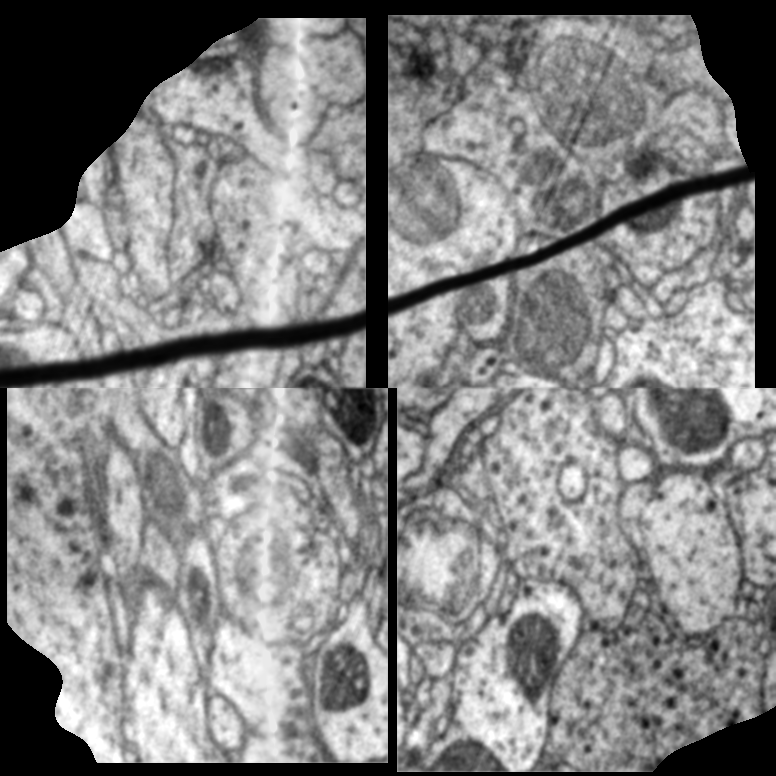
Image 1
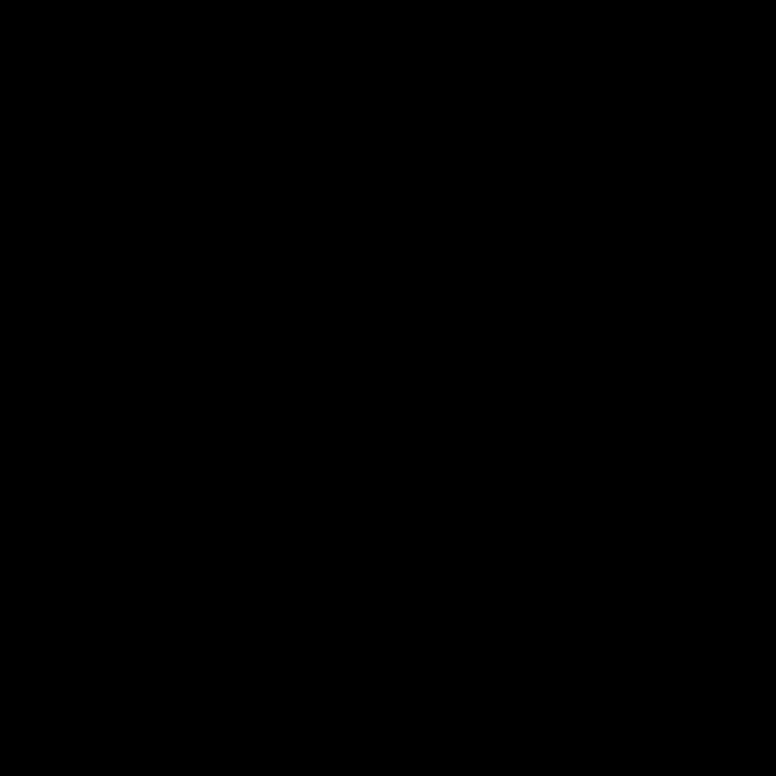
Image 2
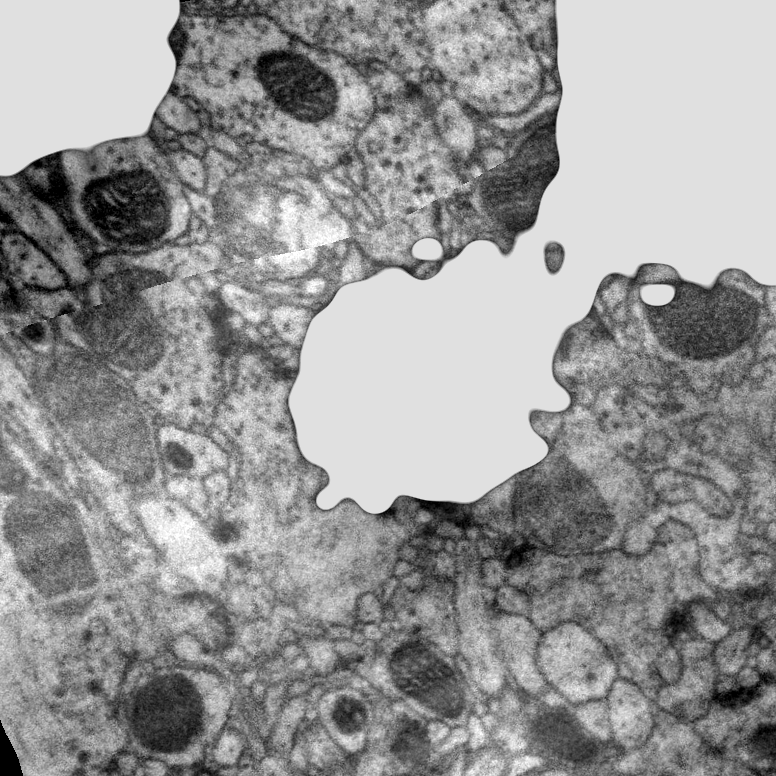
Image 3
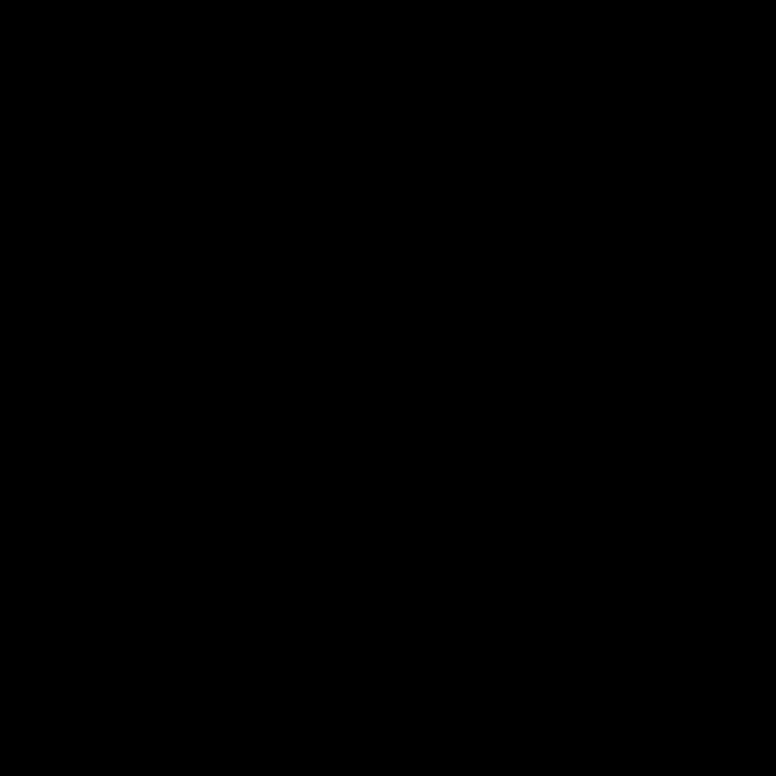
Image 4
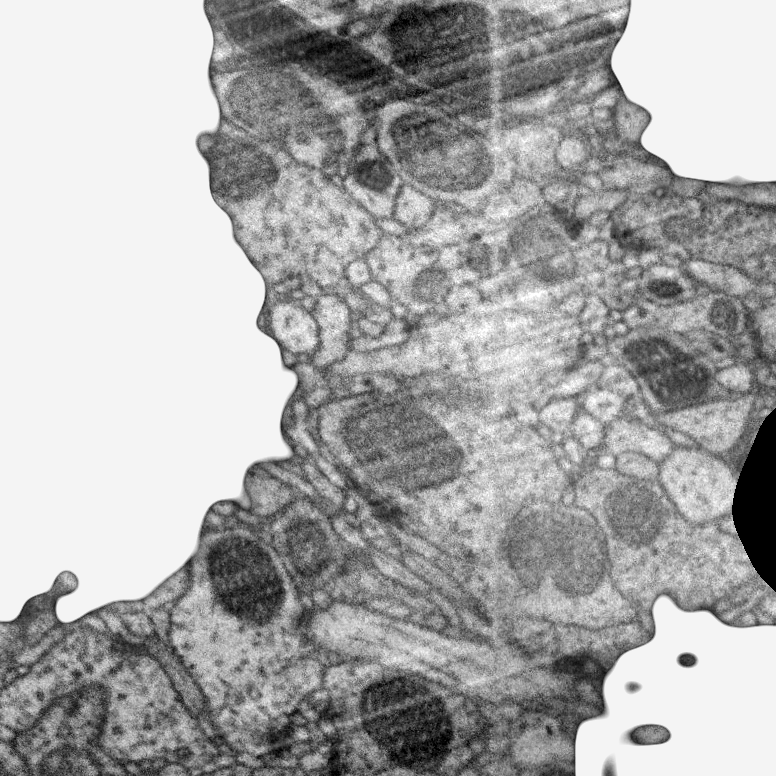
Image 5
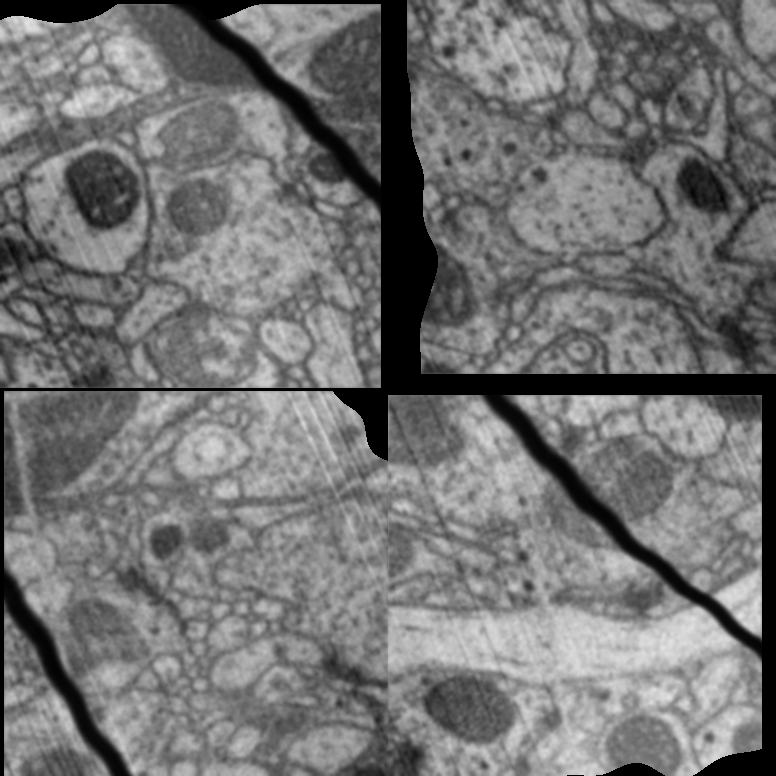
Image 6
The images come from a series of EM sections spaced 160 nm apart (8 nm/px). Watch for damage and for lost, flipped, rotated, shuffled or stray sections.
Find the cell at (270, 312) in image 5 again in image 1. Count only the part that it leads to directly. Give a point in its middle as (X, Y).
(402, 451)

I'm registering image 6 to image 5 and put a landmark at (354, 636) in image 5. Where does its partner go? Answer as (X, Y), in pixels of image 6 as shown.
(401, 637)

